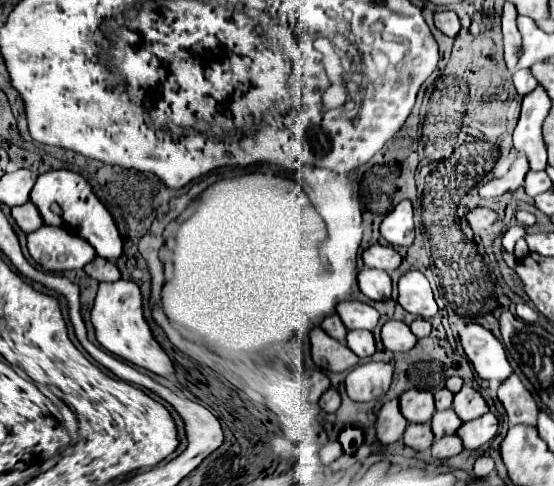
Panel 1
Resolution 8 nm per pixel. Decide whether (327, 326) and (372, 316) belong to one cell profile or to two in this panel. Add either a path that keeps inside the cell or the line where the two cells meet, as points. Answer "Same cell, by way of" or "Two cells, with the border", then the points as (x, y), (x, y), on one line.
Two cells, with the border (336, 313), (340, 315), (340, 318), (342, 319), (344, 326), (349, 331)

